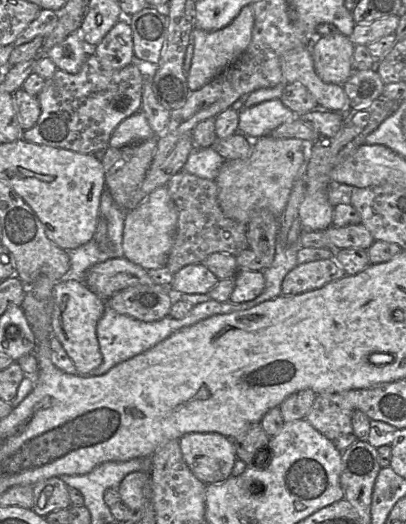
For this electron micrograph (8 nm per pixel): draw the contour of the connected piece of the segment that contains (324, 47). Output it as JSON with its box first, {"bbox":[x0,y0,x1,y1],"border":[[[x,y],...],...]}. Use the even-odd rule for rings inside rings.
{"bbox":[312,33,354,85],"border":[[[342,33],[317,36],[312,44],[317,75],[326,83],[343,85],[354,71],[354,47],[350,38]]]}

